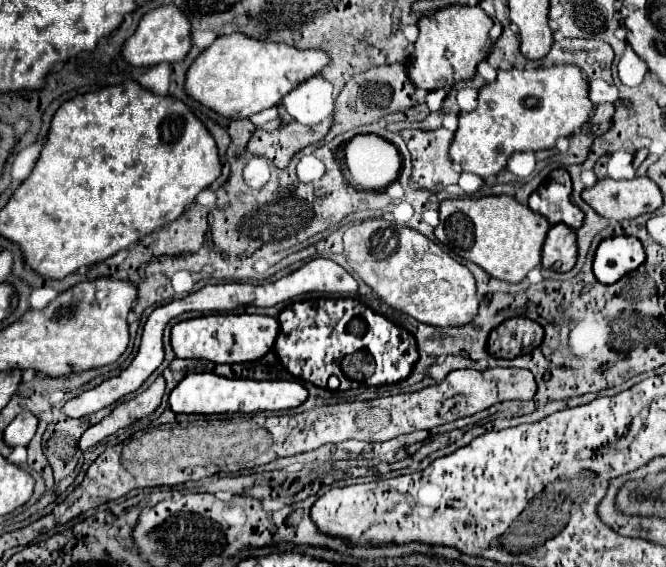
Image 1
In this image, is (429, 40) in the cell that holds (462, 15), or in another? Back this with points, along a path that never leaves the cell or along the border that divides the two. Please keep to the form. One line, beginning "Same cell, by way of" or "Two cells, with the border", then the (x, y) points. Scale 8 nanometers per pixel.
Same cell, by way of (449, 36)

